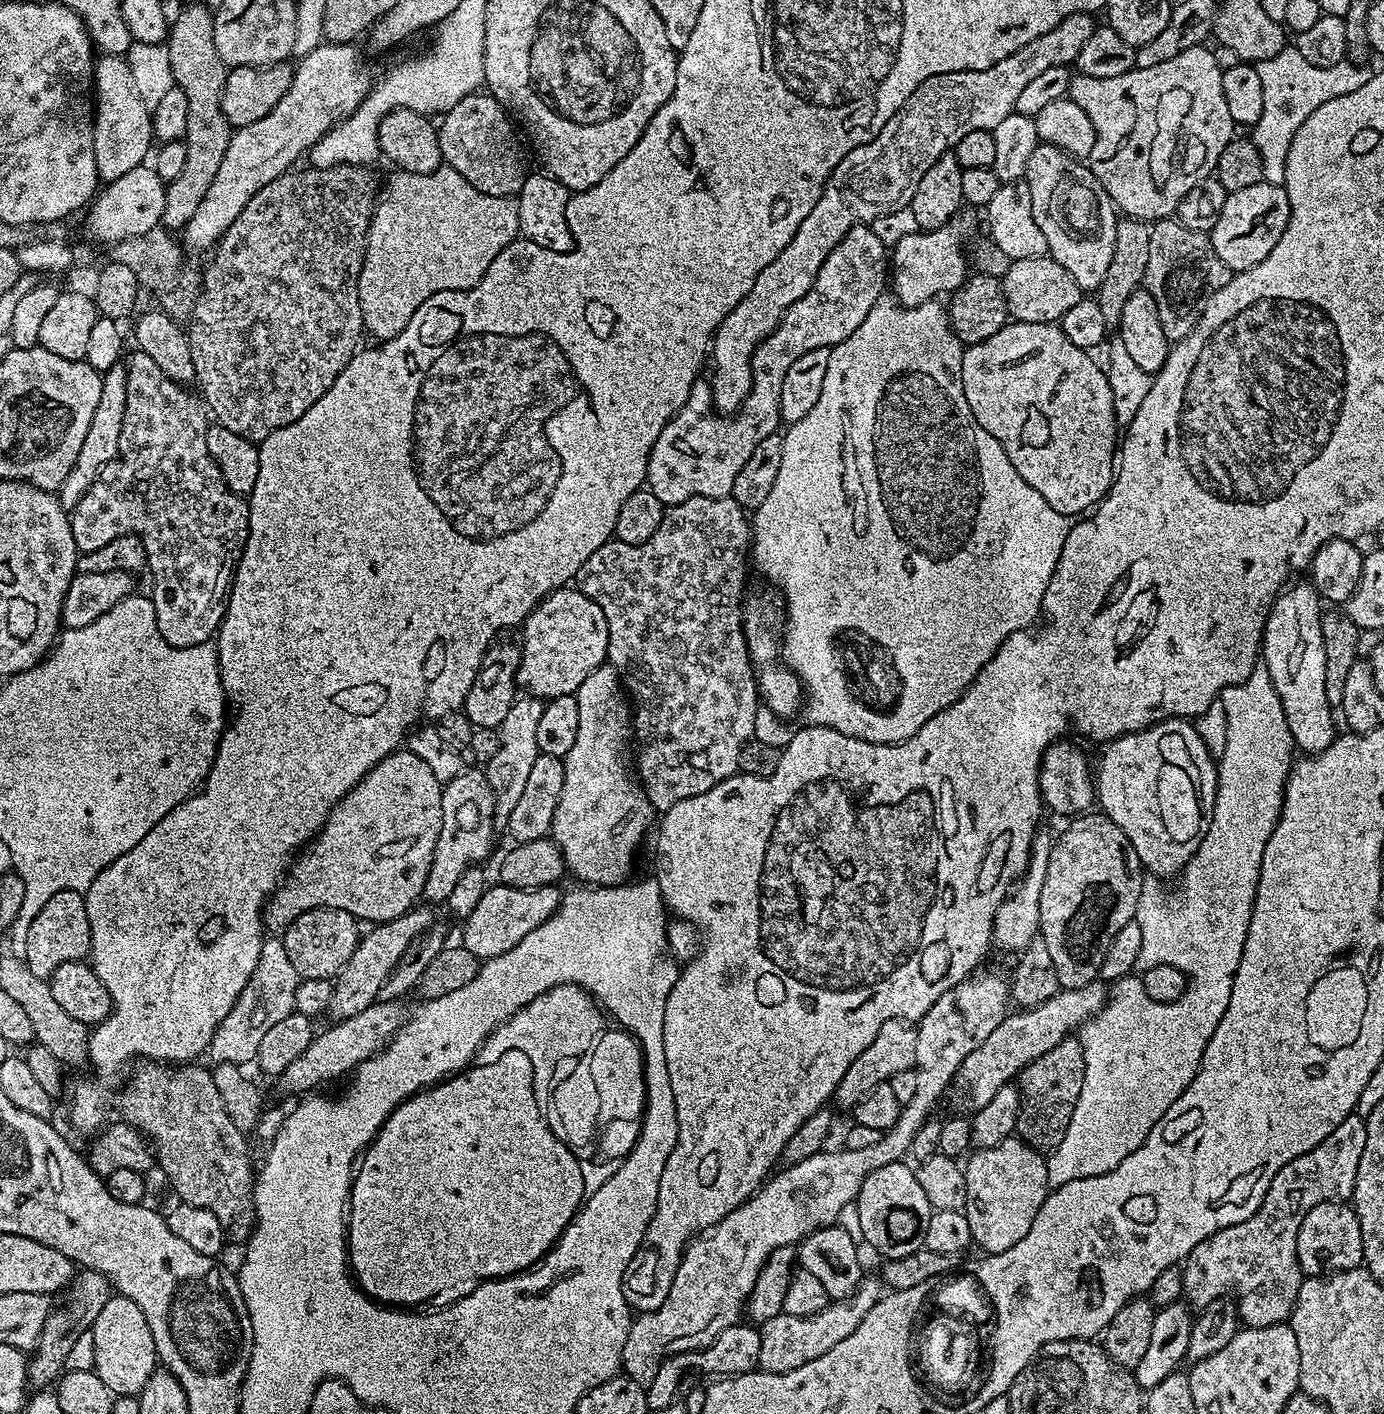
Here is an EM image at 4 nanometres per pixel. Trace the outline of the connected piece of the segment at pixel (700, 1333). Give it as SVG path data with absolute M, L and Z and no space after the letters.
M977 971L958 986L946 990L930 1010L915 1025L916 1030L916 1063L914 1079L916 1093L900 1109L898 1122L886 1132L881 1132L878 1142L865 1146L863 1150L844 1148L840 1152L821 1150L810 1158L802 1158L802 1162L781 1167L775 1174L752 1193L752 1197L735 1208L726 1218L722 1218L711 1228L703 1229L688 1241L684 1252L680 1255L678 1274L674 1274L674 1282L670 1282L670 1294L662 1306L652 1312L639 1313L630 1326L630 1334L626 1338L626 1346L622 1346L620 1362L623 1375L647 1385L658 1374L658 1366L668 1356L676 1356L679 1352L696 1352L699 1348L710 1346L722 1330L741 1323L746 1312L750 1294L754 1290L754 1282L758 1282L758 1274L762 1266L779 1248L792 1248L819 1228L835 1225L840 1219L842 1210L855 1201L858 1190L862 1190L862 1182L874 1170L882 1166L901 1163L908 1156L910 1142L914 1142L914 1134L929 1123L936 1103L944 1096L948 1087L953 1087L958 1066L966 1058L966 1054L974 1054L986 1038L997 1028L1010 1012L1010 984L996 972Z

